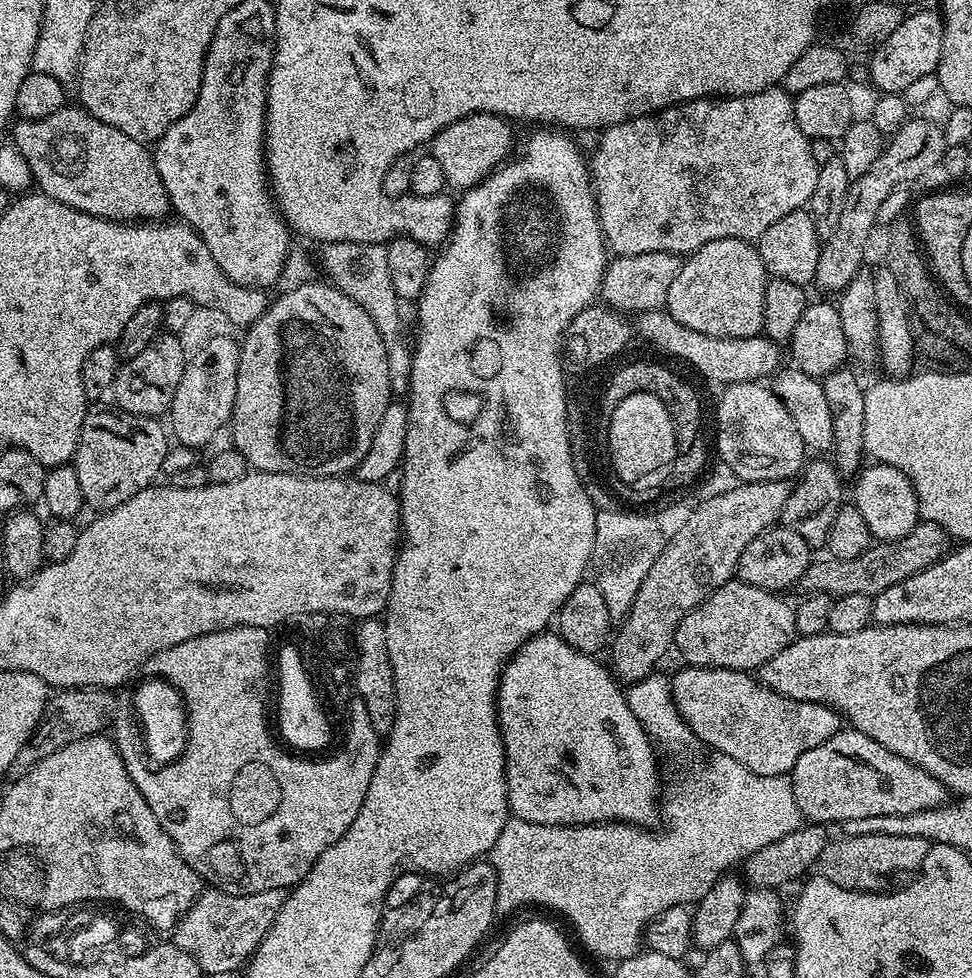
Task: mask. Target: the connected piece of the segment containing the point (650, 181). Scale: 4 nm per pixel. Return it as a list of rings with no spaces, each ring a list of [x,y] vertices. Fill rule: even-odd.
[[[777,86],[749,96],[688,100],[684,104],[672,104],[661,112],[653,112],[651,116],[635,116],[632,120],[623,120],[620,124],[603,129],[601,136],[604,137],[596,148],[596,157],[591,157],[590,160],[590,175],[596,194],[596,209],[600,215],[600,225],[604,231],[607,247],[616,256],[655,252],[691,254],[706,246],[706,242],[714,242],[718,238],[738,238],[756,242],[769,226],[774,226],[774,222],[778,222],[778,218],[786,218],[786,214],[804,208],[808,199],[814,194],[820,165],[814,162],[814,154],[810,154],[808,136],[802,134],[802,130],[798,130],[798,122],[794,122],[792,101],[793,97],[785,92],[783,87]]]

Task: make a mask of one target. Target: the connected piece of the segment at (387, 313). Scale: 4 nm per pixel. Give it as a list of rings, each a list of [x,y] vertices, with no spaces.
[[[334,242],[324,244],[321,247],[320,258],[318,262],[321,271],[326,272],[325,276],[333,287],[342,290],[348,297],[353,298],[372,318],[374,318],[374,326],[382,337],[382,342],[386,348],[387,369],[389,371],[390,386],[393,397],[402,398],[408,393],[410,374],[412,373],[412,351],[401,334],[400,326],[402,324],[400,316],[400,307],[402,302],[394,290],[394,284],[390,279],[390,269],[387,267],[386,246],[380,242],[360,243],[360,242]]]

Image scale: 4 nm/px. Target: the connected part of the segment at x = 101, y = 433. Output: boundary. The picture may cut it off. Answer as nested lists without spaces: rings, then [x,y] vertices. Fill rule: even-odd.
[[[108,402],[89,407],[85,411],[82,430],[76,443],[74,467],[78,482],[82,485],[85,505],[89,509],[97,508],[95,511],[100,514],[111,512],[113,508],[122,506],[122,502],[134,498],[134,494],[157,483],[156,476],[159,477],[162,473],[162,458],[166,458],[166,450],[170,447],[169,433],[165,425],[163,428],[160,423],[159,419],[130,414]]]

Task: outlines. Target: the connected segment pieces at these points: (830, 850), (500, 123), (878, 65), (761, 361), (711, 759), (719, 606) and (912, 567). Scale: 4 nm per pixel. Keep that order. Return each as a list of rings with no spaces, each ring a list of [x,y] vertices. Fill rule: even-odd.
[[[839,835],[823,845],[818,858],[823,879],[834,882],[851,892],[860,892],[870,886],[871,891],[883,893],[892,880],[904,874],[918,872],[931,848],[931,841],[913,835]]]
[[[475,112],[466,118],[458,118],[458,122],[450,122],[450,126],[443,128],[430,141],[430,155],[438,158],[442,174],[446,174],[448,188],[470,189],[476,184],[481,184],[491,172],[495,172],[505,163],[517,147],[516,136],[511,127],[513,128],[513,125],[503,116]]]
[[[920,8],[917,12],[909,11],[902,26],[882,42],[871,53],[872,66],[868,72],[872,75],[872,84],[881,93],[898,92],[903,94],[910,82],[936,71],[942,58],[942,38],[944,37],[944,17],[932,8]]]
[[[666,310],[641,312],[635,317],[634,324],[638,329],[639,339],[641,336],[642,339],[649,340],[654,347],[661,348],[666,355],[696,368],[698,375],[713,380],[714,383],[720,384],[719,386],[741,384],[751,380],[763,381],[771,377],[782,364],[780,363],[781,345],[763,334],[750,338],[698,334],[698,330],[690,330],[690,326],[682,326],[682,322],[675,320]]]
[[[708,754],[712,756],[688,756],[684,760],[684,769],[673,778],[667,781],[666,787],[662,792],[662,816],[668,819],[668,832],[660,832],[655,836],[654,833],[648,832],[647,827],[637,826],[634,824],[622,824],[613,822],[611,824],[539,824],[538,822],[526,822],[510,818],[502,826],[502,834],[498,834],[500,844],[494,842],[490,853],[490,862],[496,871],[496,882],[498,885],[498,908],[501,913],[512,912],[515,908],[520,908],[523,904],[545,904],[548,908],[553,908],[556,912],[561,912],[570,923],[576,927],[576,932],[580,935],[580,940],[596,956],[605,956],[611,962],[619,962],[635,956],[642,948],[642,937],[644,929],[648,923],[662,910],[670,910],[670,906],[686,904],[695,905],[698,896],[697,893],[688,892],[687,884],[700,884],[707,886],[720,879],[729,870],[739,865],[741,862],[753,856],[762,846],[770,846],[770,842],[778,842],[786,838],[794,830],[802,826],[802,817],[798,810],[798,802],[794,798],[794,786],[792,785],[791,775],[786,776],[763,776],[754,774],[746,770],[734,758],[721,756],[719,754]],[[672,884],[677,884],[676,892],[672,889]]]
[[[739,578],[727,580],[721,588],[716,588],[708,597],[701,602],[696,608],[690,610],[690,614],[686,614],[686,618],[682,618],[682,622],[676,627],[676,638],[674,641],[675,651],[680,651],[684,655],[683,663],[688,666],[698,668],[729,668],[730,670],[738,670],[739,672],[751,673],[753,670],[763,669],[766,662],[770,662],[770,658],[774,658],[774,654],[778,654],[778,650],[782,650],[791,640],[797,637],[796,627],[794,626],[794,607],[791,603],[784,601],[783,595],[767,592],[758,586],[750,586],[746,582],[742,582]]]
[[[919,522],[904,537],[874,542],[865,552],[858,554],[858,558],[813,559],[812,563],[809,564],[806,571],[802,574],[800,581],[798,581],[798,588],[801,588],[799,591],[804,594],[817,592],[833,598],[845,596],[846,594],[866,594],[874,598],[878,594],[882,594],[882,590],[890,590],[890,586],[910,578],[910,574],[918,574],[918,570],[924,570],[926,566],[938,562],[949,550],[950,537],[948,533],[942,530],[942,526]]]

